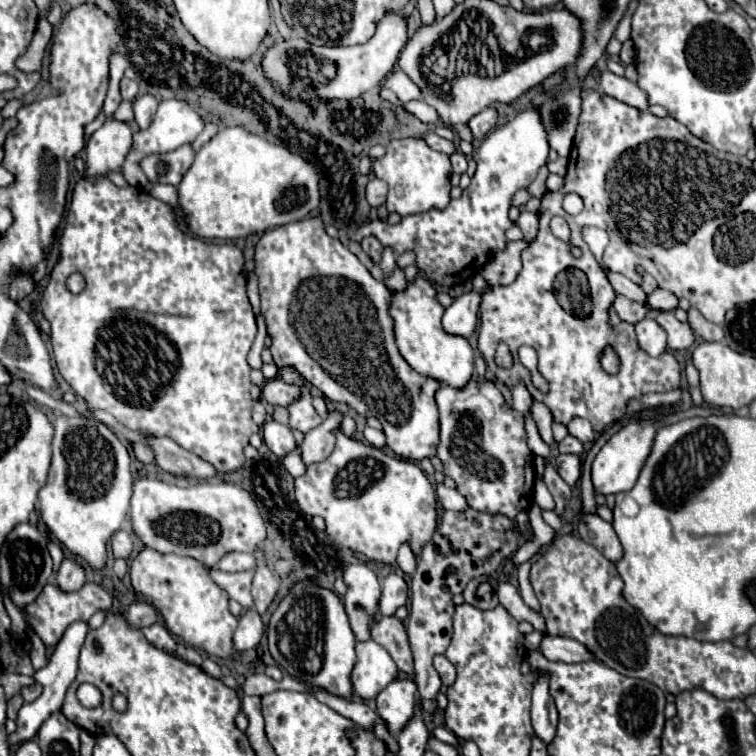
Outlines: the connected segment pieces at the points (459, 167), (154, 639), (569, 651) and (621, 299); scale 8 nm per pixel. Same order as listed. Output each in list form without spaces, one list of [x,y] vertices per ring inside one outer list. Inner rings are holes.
[[[453,152],[453,154],[449,156],[449,160],[451,160],[451,166],[453,166],[453,172],[463,174],[463,172],[467,170],[467,158],[465,158],[463,152]]]
[[[153,624],[153,626],[149,626],[149,628],[143,628],[143,636],[145,636],[155,648],[163,648],[165,652],[175,654],[177,644],[175,644],[173,636],[169,634],[169,630],[167,630],[163,624]]]
[[[543,636],[539,650],[547,660],[553,660],[553,662],[569,662],[571,664],[571,662],[587,662],[593,658],[593,654],[577,640],[559,638],[559,636],[557,638]]]
[[[617,296],[615,302],[613,302],[613,308],[617,310],[617,314],[619,314],[619,318],[621,318],[623,322],[637,324],[639,320],[643,320],[643,318],[647,316],[647,312],[649,312],[653,306],[649,304],[649,300],[647,300],[645,304],[641,304],[641,302],[633,302],[633,300],[625,298],[625,296]]]

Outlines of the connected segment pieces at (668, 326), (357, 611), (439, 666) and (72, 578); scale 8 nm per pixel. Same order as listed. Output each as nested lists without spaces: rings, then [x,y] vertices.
[[[659,312],[655,320],[665,328],[671,350],[687,350],[695,342],[693,328],[687,322],[679,322],[673,312]]]
[[[349,564],[343,570],[343,580],[347,584],[345,612],[351,628],[357,640],[369,640],[369,628],[373,624],[373,616],[377,614],[377,602],[381,596],[379,580],[367,564]]]
[[[435,656],[435,670],[439,672],[445,686],[451,686],[455,682],[455,666],[445,656]]]
[[[63,560],[61,568],[55,576],[55,584],[63,592],[75,592],[85,584],[85,572],[75,560]]]

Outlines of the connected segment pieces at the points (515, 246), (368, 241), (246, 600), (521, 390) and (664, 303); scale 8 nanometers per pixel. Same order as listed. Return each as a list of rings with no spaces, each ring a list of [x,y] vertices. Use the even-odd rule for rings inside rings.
[[[525,240],[509,242],[503,252],[497,252],[489,264],[481,270],[481,276],[487,284],[511,284],[521,270],[521,252],[527,248]]]
[[[371,236],[371,238],[363,238],[361,246],[363,246],[363,250],[369,254],[369,258],[371,258],[375,264],[379,264],[381,254],[383,254],[383,246],[381,246],[381,242],[379,242],[377,238]]]
[[[211,570],[211,578],[233,598],[237,600],[245,610],[249,610],[253,606],[253,598],[251,598],[251,580],[253,580],[255,570],[247,570],[247,572],[221,572],[221,570]]]
[[[517,384],[515,388],[513,388],[513,408],[519,412],[519,414],[529,414],[531,412],[531,396],[529,396],[529,392],[527,392],[527,388],[525,388],[525,384]]]
[[[657,288],[649,295],[658,295],[658,301],[660,301],[660,311],[670,311],[677,308],[677,296],[669,290],[663,290],[663,288]]]

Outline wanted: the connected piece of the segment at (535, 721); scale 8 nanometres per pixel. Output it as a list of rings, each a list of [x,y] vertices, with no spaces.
[[[539,674],[533,688],[531,724],[535,728],[535,736],[541,738],[545,744],[551,744],[557,728],[557,708],[553,698],[549,696],[549,674]]]

